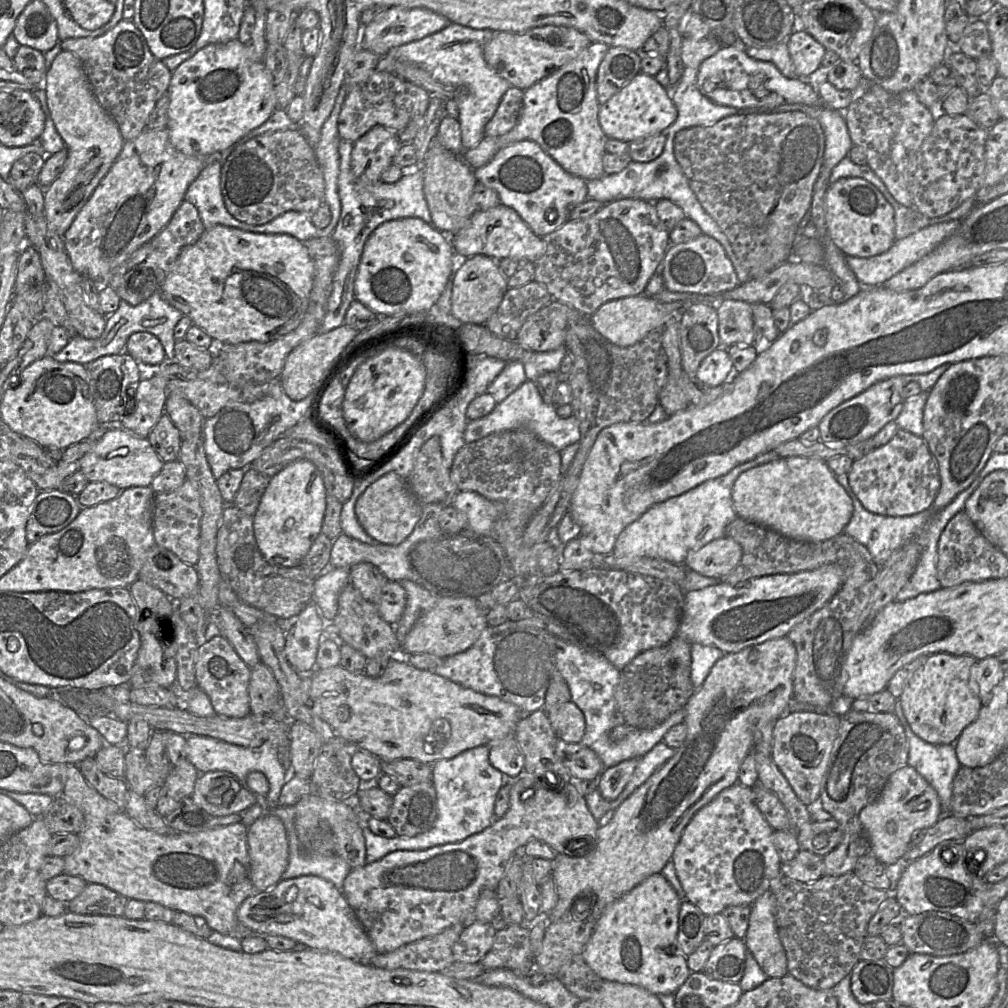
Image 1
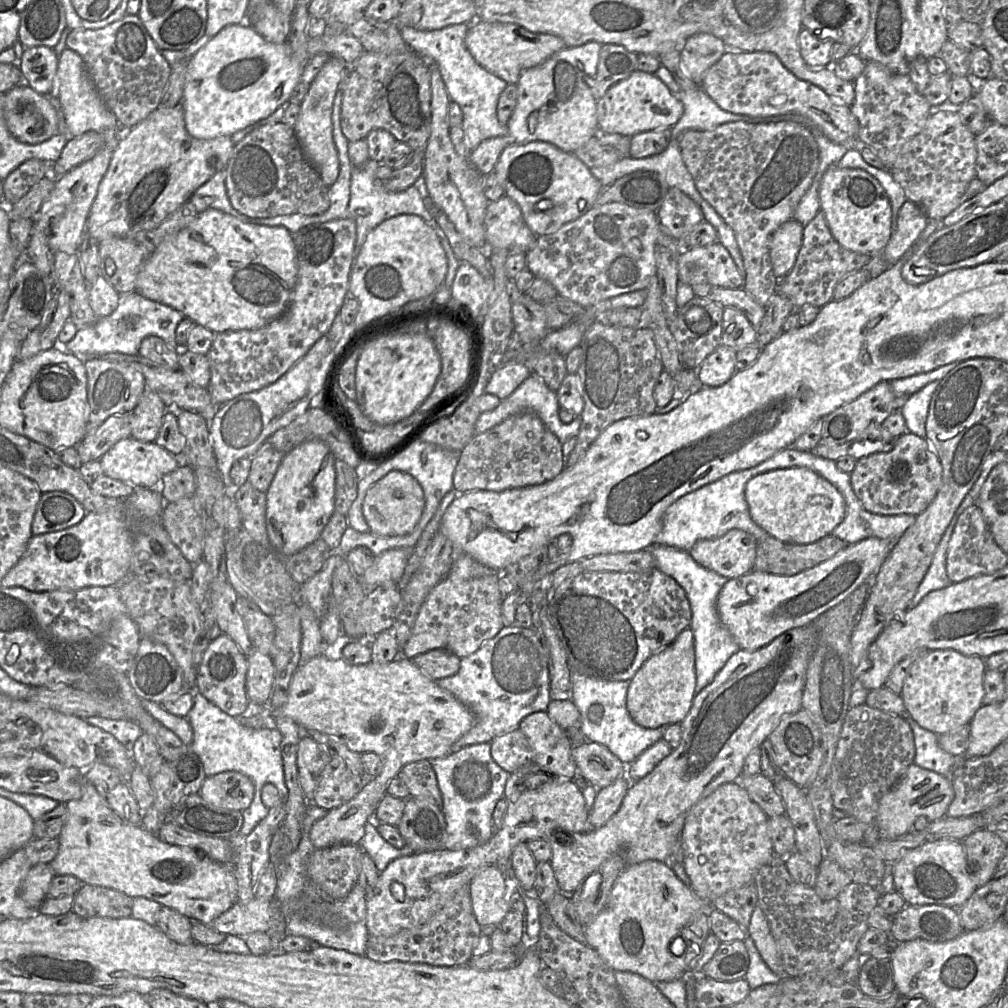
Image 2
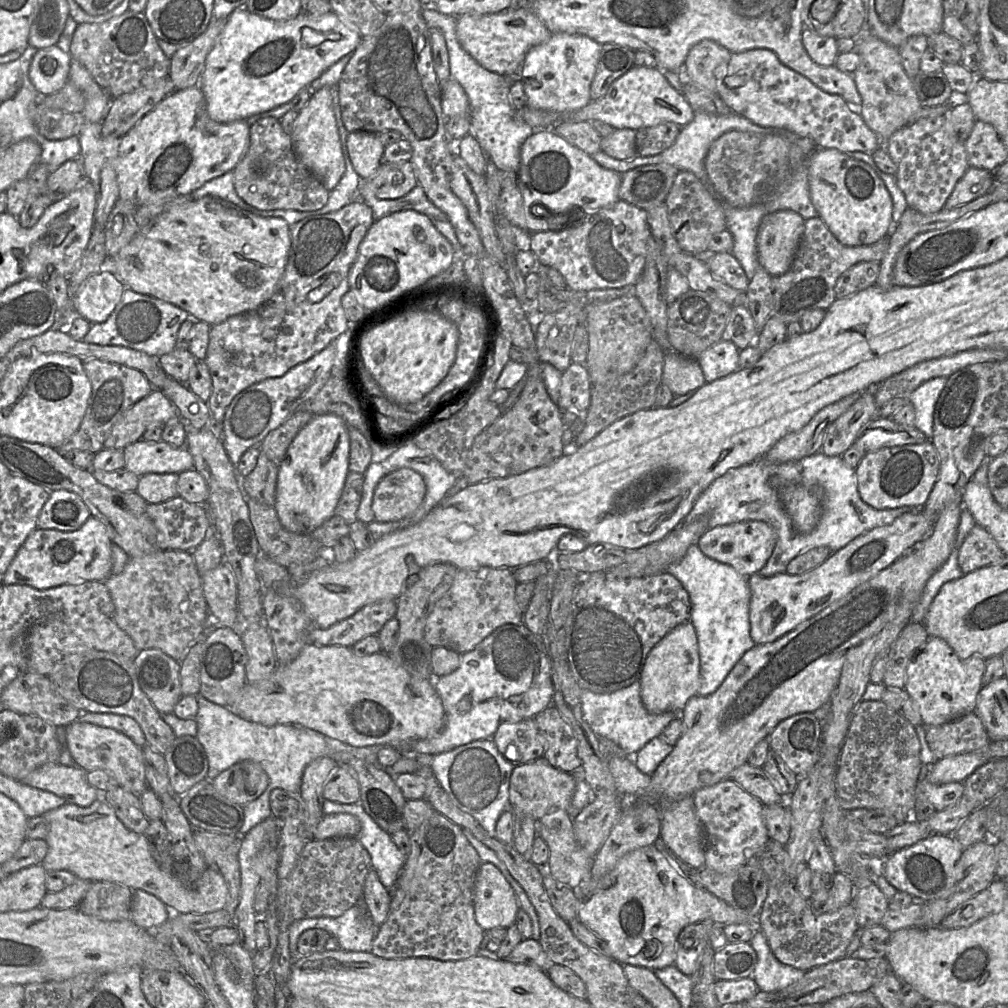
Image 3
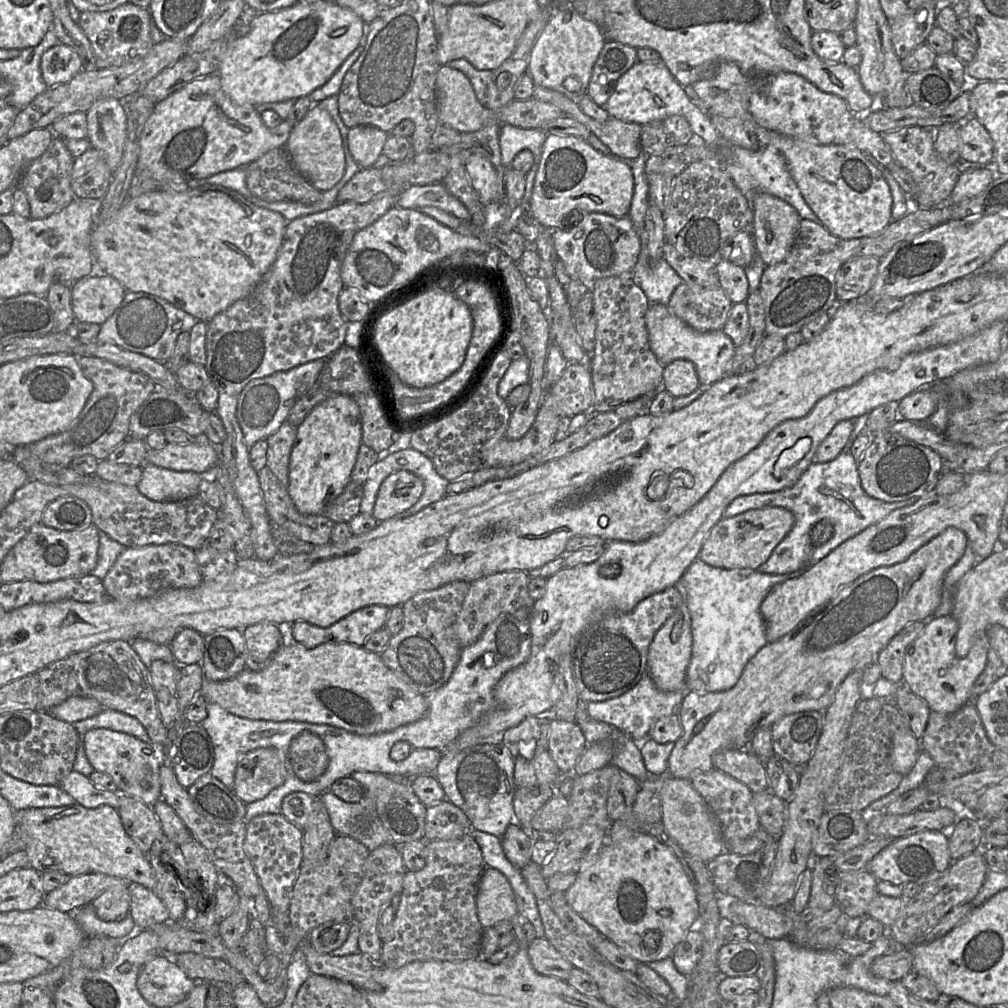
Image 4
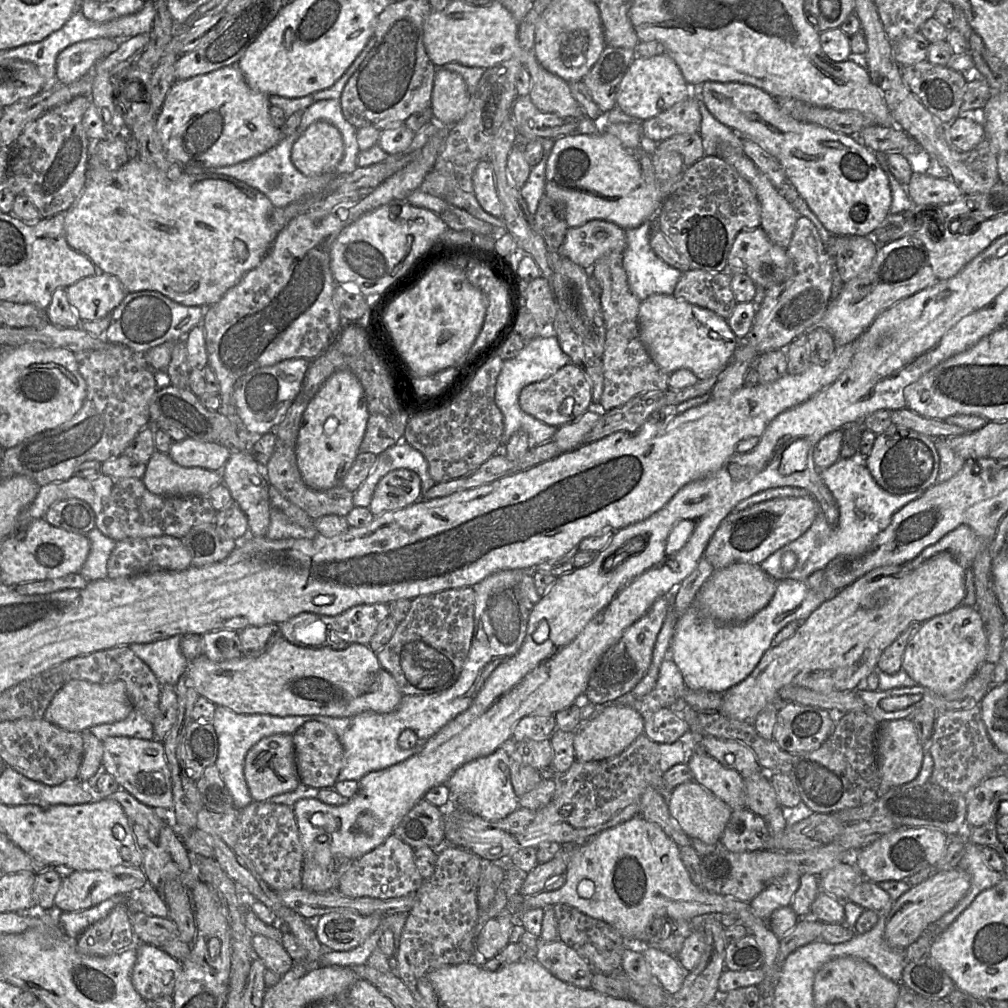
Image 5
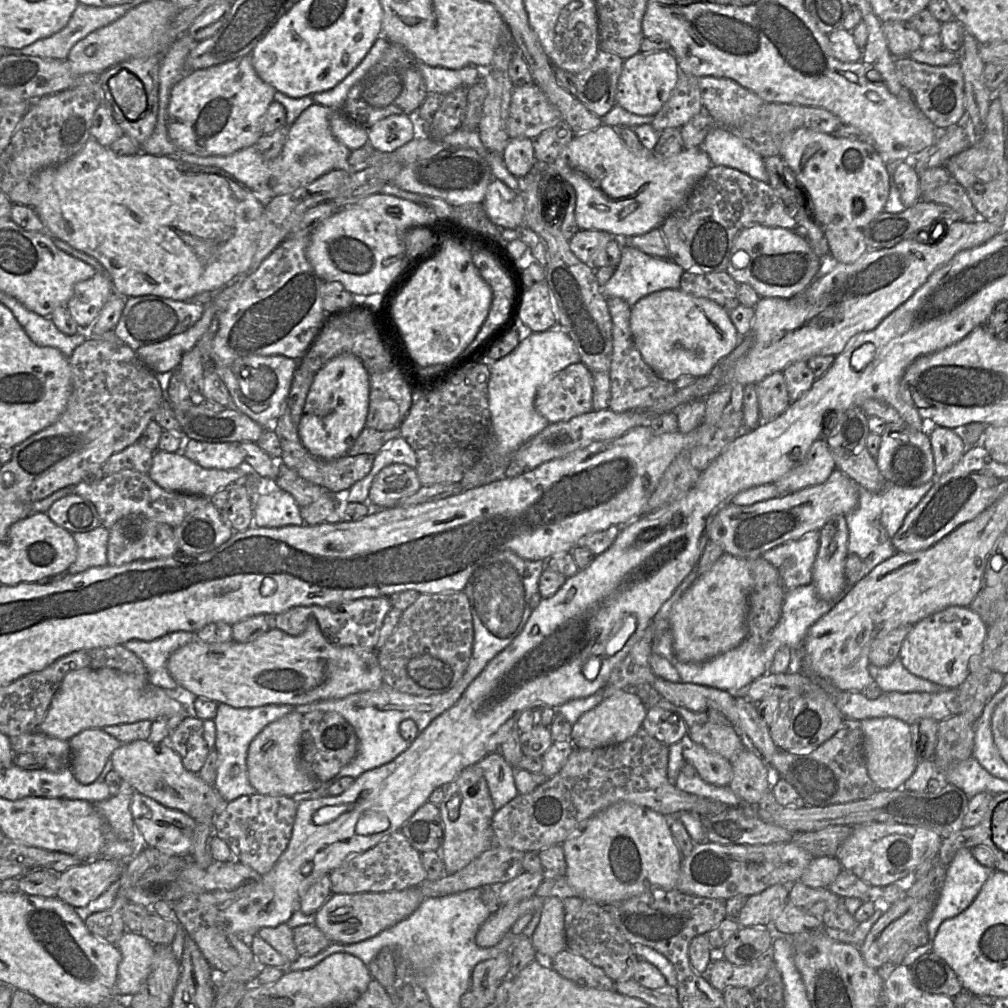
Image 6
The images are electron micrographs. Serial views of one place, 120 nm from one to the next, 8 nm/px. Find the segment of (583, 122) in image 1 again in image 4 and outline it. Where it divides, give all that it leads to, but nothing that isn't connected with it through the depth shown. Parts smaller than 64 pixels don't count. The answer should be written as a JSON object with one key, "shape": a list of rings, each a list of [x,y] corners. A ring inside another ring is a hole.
{"shape":[[[571,7],[559,8],[536,40],[527,72],[536,86],[558,91],[578,101],[587,94],[594,64],[605,43],[606,39],[596,23],[585,19]]]}

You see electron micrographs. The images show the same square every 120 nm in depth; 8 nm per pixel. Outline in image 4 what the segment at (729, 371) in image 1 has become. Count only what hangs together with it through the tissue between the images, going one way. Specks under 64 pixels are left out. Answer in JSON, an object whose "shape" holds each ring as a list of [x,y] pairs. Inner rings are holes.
{"shape":[[[651,303],[645,313],[645,322],[650,348],[662,365],[677,359],[691,361],[695,365],[700,386],[703,388],[711,386],[729,372],[736,346],[722,330],[697,331],[674,315],[667,305],[659,303]]]}

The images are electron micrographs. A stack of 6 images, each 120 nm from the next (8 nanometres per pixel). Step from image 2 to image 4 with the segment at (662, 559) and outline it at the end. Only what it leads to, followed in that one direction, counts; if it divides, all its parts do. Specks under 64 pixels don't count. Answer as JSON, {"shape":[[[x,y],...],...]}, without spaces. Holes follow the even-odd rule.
{"shape":[[[697,558],[678,585],[684,593],[692,620],[692,656],[686,673],[686,691],[722,692],[739,681],[749,660],[767,643],[760,606],[777,584],[802,575],[807,568],[789,574],[767,574],[751,568],[724,569]]]}

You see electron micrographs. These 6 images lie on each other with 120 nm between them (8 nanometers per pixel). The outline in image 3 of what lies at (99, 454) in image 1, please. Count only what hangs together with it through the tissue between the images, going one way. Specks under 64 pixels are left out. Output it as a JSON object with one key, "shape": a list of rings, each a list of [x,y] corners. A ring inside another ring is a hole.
{"shape":[[[138,440],[123,450],[124,469],[143,476],[148,473],[179,474],[194,467],[186,447],[174,447],[164,441]]]}

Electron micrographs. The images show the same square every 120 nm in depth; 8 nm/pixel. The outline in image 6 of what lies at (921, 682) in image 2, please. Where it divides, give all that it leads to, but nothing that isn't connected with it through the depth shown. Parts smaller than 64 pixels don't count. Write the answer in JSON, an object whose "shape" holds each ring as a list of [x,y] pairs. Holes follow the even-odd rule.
{"shape":[[[949,606],[911,627],[899,657],[911,673],[945,688],[958,688],[970,674],[970,659],[982,653],[987,633],[987,625],[971,606]]]}

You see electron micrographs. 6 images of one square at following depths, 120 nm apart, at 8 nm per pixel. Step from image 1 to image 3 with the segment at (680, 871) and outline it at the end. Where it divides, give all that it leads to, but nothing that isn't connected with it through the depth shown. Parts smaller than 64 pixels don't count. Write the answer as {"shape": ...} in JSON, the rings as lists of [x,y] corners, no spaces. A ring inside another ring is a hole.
{"shape":[[[732,779],[704,787],[694,793],[695,813],[706,838],[705,866],[719,873],[729,873],[747,860],[768,840],[763,818],[763,804]]]}

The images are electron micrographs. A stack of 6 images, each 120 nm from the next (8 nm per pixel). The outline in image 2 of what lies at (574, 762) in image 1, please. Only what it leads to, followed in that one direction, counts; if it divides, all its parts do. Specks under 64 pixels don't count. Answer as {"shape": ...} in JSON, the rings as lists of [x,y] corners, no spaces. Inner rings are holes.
{"shape":[[[585,741],[574,745],[571,753],[578,774],[598,789],[627,776],[627,766],[602,744]]]}

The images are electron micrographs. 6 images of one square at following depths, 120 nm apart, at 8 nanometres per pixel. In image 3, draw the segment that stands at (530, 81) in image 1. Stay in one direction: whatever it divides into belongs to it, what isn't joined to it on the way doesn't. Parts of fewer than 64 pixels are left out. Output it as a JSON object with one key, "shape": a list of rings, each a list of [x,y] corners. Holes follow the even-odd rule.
{"shape":[[[527,6],[493,14],[467,13],[457,17],[456,34],[462,48],[482,67],[503,76],[516,76],[527,52],[551,37],[541,19]]]}

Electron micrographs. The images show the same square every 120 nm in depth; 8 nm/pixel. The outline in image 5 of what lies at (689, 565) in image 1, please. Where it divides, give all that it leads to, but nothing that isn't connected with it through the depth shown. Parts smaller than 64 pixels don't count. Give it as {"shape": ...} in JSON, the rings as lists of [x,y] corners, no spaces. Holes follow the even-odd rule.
{"shape":[[[811,495],[771,499],[739,512],[732,511],[719,524],[703,557],[715,570],[734,563],[759,565],[775,551],[803,535],[820,511],[818,502]]]}

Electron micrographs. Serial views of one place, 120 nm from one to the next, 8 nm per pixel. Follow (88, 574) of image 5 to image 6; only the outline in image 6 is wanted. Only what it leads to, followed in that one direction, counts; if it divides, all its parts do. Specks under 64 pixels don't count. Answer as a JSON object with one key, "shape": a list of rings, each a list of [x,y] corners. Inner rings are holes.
{"shape":[[[98,526],[88,532],[72,533],[77,545],[75,561],[68,567],[68,574],[77,574],[91,567],[103,567],[107,562],[109,530]]]}

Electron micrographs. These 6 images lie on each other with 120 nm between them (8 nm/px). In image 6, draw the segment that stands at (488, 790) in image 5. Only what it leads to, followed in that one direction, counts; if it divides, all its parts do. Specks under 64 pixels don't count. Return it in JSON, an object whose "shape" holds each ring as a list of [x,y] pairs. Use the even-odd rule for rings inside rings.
{"shape":[[[500,751],[488,754],[477,765],[483,771],[496,810],[518,795],[515,768],[504,759]]]}

